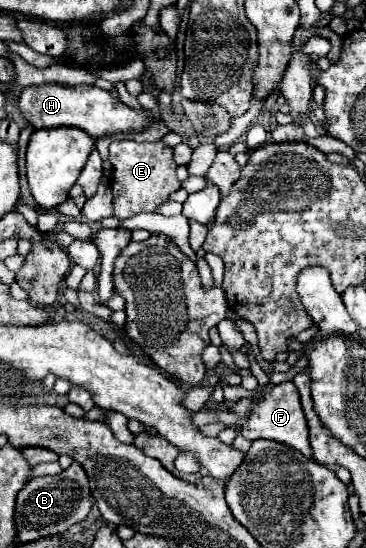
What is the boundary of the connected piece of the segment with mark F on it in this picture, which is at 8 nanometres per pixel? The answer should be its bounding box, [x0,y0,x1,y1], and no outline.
[238,382,312,458]

